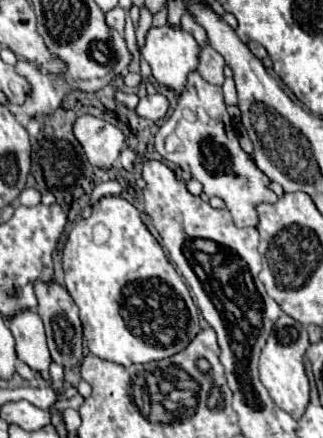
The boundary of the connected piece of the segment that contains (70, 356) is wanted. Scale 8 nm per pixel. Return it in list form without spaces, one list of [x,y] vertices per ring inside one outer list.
[[[37,282],[35,284],[35,296],[39,300],[37,314],[41,316],[41,320],[45,324],[47,344],[49,344],[49,352],[51,352],[53,362],[57,362],[63,368],[75,368],[75,366],[79,366],[81,360],[83,360],[83,332],[81,332],[79,310],[73,304],[73,298],[69,296],[69,292],[65,288],[61,288],[55,282],[51,282],[51,284]]]

